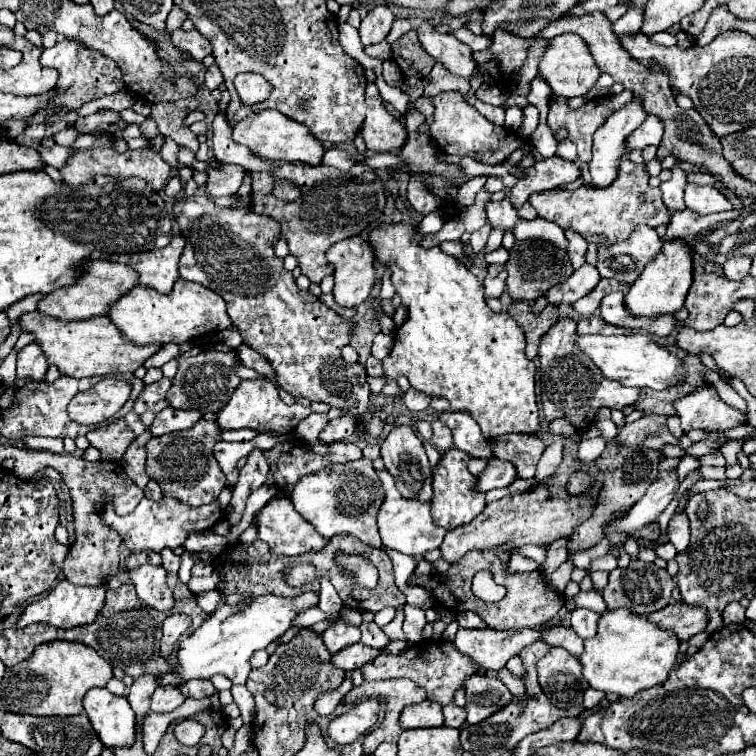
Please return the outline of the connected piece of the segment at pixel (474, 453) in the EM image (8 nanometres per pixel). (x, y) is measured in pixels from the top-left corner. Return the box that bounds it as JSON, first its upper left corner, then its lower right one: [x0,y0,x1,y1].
[439,412,493,460]

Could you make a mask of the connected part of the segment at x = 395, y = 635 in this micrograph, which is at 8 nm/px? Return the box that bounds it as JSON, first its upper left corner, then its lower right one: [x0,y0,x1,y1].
[383,610,407,642]

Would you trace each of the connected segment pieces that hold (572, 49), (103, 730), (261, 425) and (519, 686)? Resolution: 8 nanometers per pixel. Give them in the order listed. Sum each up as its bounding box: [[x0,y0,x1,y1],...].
[[539,34,601,98],[85,688,135,748],[217,380,311,434],[497,668,527,700]]

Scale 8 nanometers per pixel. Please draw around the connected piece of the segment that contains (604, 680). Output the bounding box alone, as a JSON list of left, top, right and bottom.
[579,608,679,698]

